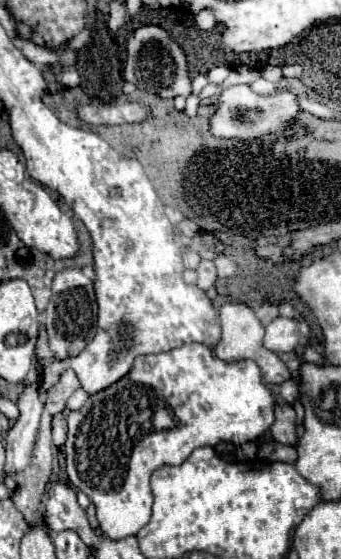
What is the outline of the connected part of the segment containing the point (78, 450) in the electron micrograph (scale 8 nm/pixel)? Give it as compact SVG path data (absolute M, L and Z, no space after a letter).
M189 344L163 354L139 356L133 368L109 388L93 394L79 410L67 416L67 474L75 488L83 490L97 508L101 530L111 540L137 534L151 518L149 476L153 470L169 464L181 464L195 448L217 446L219 442L257 440L273 424L273 394L261 380L259 366L253 360L225 362L205 344Z

